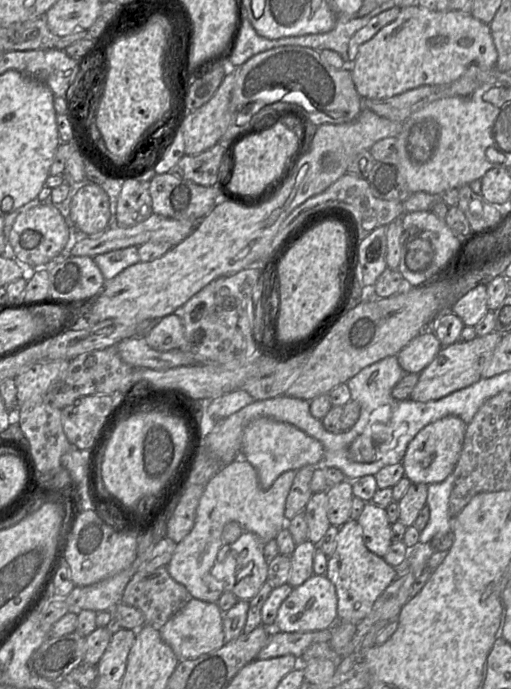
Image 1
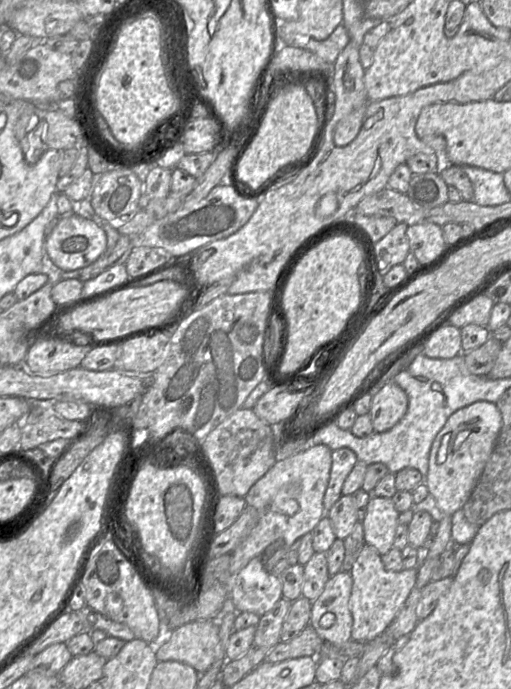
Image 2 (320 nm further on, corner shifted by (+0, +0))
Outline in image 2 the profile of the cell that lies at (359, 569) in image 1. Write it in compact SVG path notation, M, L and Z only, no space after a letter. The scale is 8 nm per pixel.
M365 544L350 571L352 591L350 609L353 616L352 639L370 642L383 634L403 608L412 589L416 586L417 569L388 570L382 556L370 545Z

